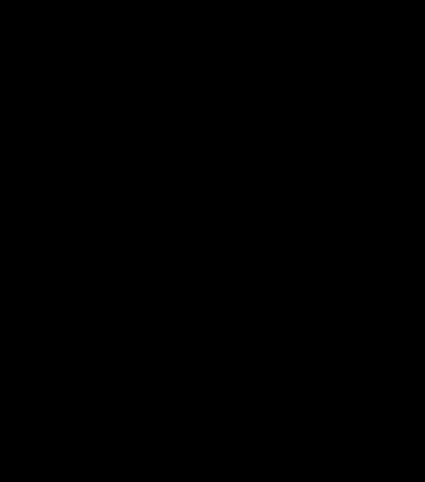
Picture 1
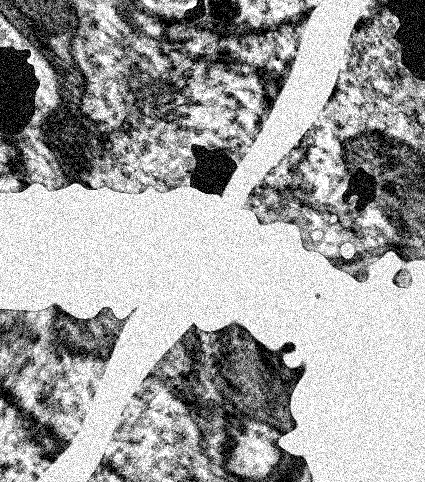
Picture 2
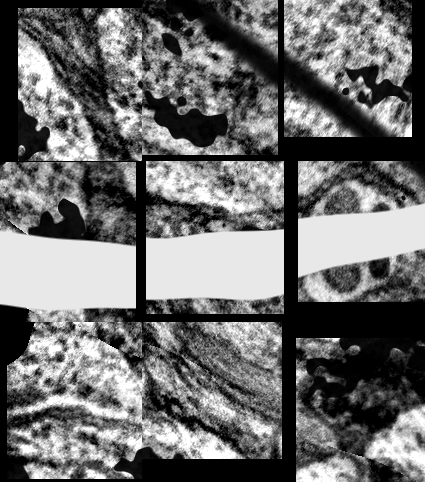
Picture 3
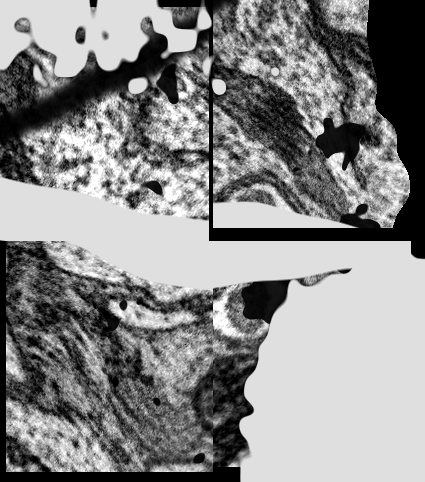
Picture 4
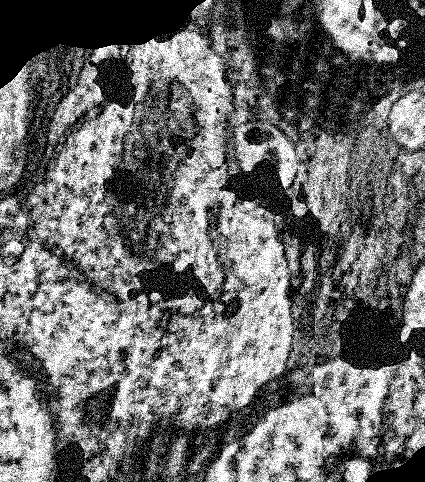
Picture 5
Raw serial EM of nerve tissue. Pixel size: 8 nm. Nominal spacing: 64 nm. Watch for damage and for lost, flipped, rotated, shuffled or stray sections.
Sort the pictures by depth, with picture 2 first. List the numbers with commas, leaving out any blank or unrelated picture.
2, 4, 3, 5

